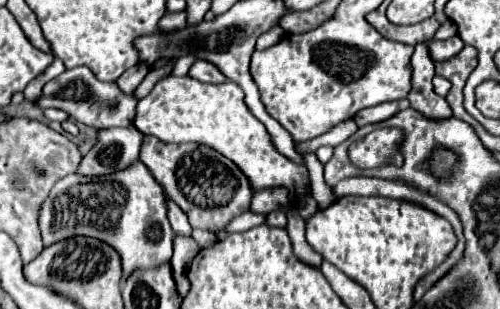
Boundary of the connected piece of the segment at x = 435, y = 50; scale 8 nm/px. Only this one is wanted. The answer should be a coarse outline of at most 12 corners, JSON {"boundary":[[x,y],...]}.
{"boundary":[[458,36],[430,42],[432,60],[448,60],[464,48]]}

